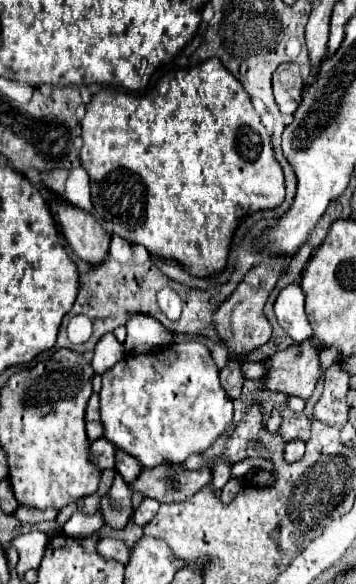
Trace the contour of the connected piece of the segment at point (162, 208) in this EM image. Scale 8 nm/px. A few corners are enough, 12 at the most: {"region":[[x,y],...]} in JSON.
{"region":[[218,58],[86,106],[110,234],[226,264],[284,176]]}

